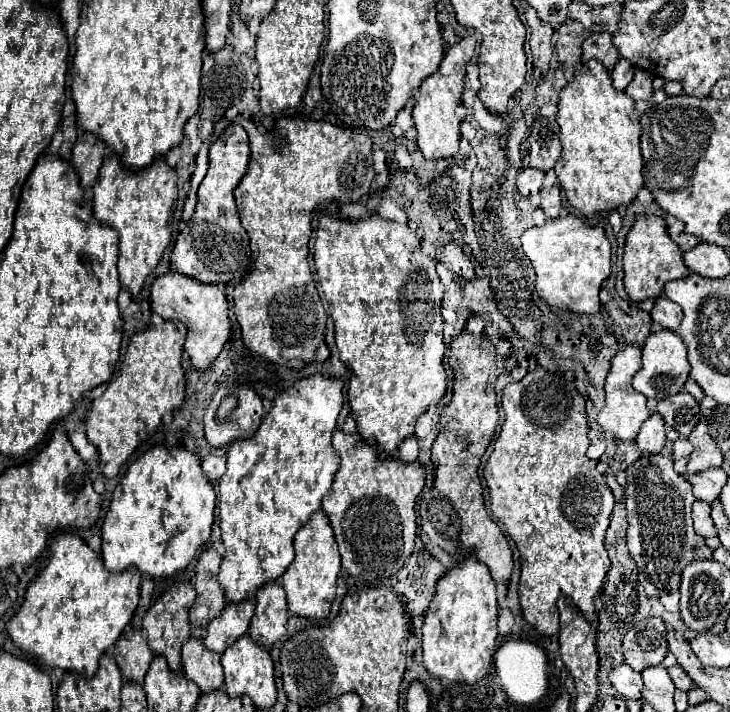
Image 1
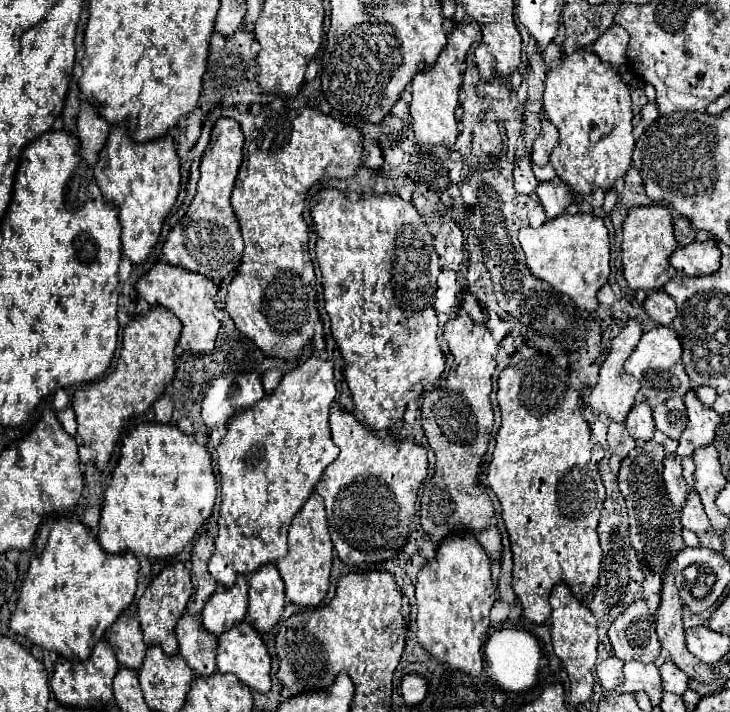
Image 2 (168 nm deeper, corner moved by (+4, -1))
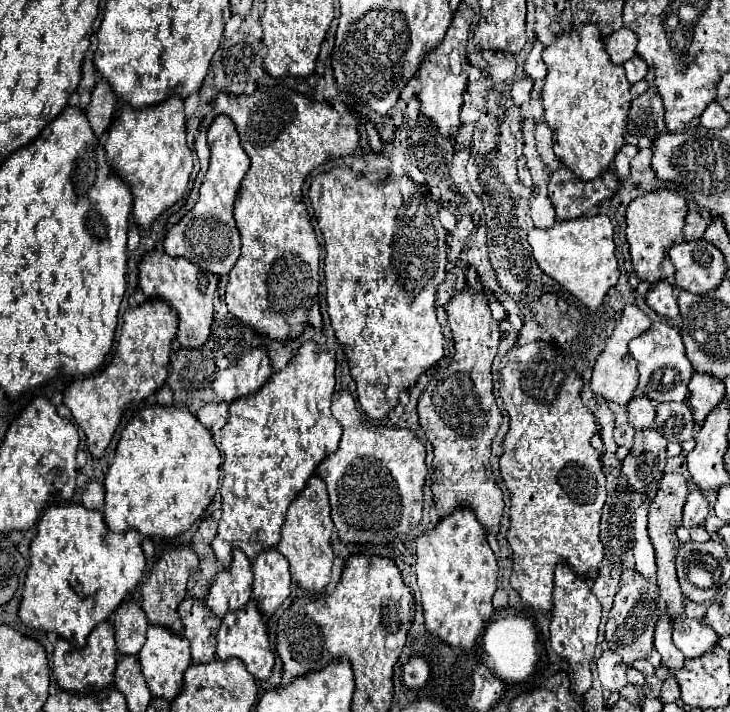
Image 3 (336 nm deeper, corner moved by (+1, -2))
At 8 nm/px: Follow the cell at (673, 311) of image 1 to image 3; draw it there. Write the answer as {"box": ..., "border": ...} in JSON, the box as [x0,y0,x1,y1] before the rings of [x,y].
{"box":[645,281,679,319],"border":[[[657,281],[651,285],[649,293],[645,295],[647,299],[647,305],[663,315],[663,317],[669,317],[669,319],[675,319],[679,315],[679,309],[677,309],[677,297],[675,297],[675,289],[669,281]]]}

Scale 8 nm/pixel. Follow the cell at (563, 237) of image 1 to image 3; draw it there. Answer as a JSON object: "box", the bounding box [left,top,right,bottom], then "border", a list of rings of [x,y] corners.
{"box":[527,215,619,309],"border":[[[605,215],[555,221],[551,229],[529,231],[527,239],[533,247],[533,257],[543,269],[543,273],[555,279],[561,287],[565,287],[591,309],[597,309],[603,303],[603,297],[619,279],[619,265],[615,259],[613,243],[613,223]]]}

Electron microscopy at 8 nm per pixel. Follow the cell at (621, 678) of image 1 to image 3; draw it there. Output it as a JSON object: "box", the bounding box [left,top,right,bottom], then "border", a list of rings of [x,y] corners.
{"box":[597,649,627,691],"border":[[[605,649],[603,655],[597,659],[599,681],[609,691],[619,691],[621,687],[627,685],[625,671],[627,671],[627,665],[623,663],[623,659],[609,649]]]}

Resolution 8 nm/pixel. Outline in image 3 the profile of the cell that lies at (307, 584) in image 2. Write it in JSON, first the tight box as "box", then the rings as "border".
{"box":[277,475,333,593],"border":[[[313,475],[305,489],[295,497],[291,503],[283,531],[281,541],[277,549],[289,559],[291,563],[291,575],[293,579],[307,591],[319,593],[327,587],[331,579],[331,565],[333,565],[333,549],[331,549],[331,533],[333,533],[333,521],[331,521],[331,507],[325,483]]]}

